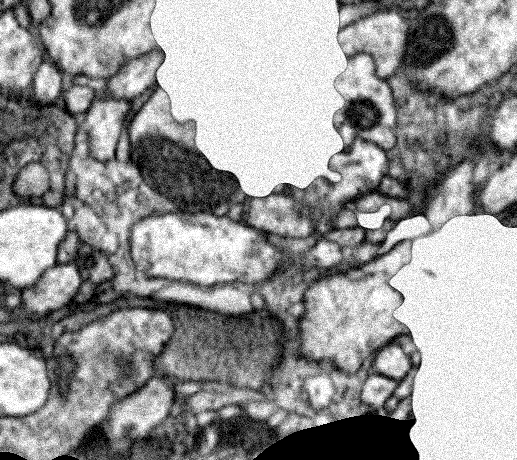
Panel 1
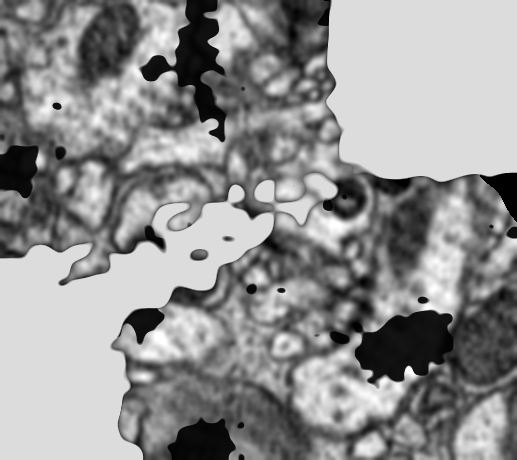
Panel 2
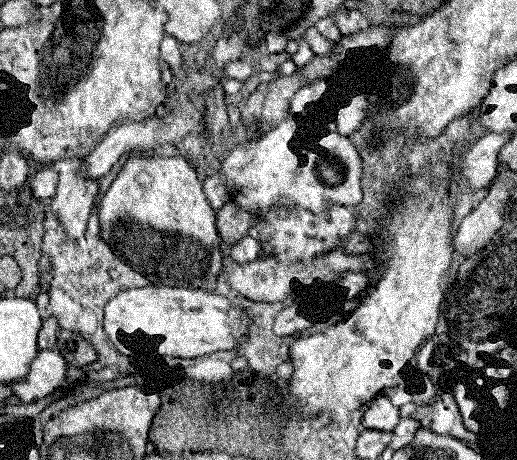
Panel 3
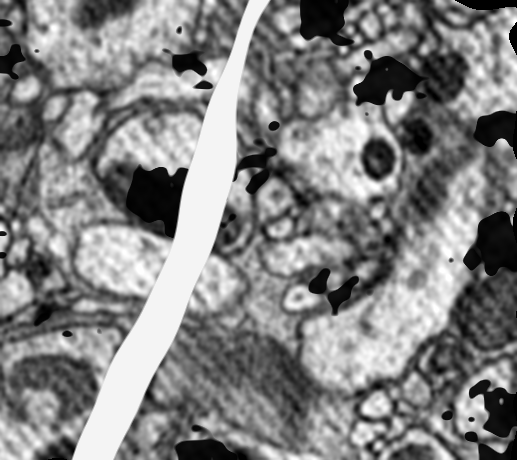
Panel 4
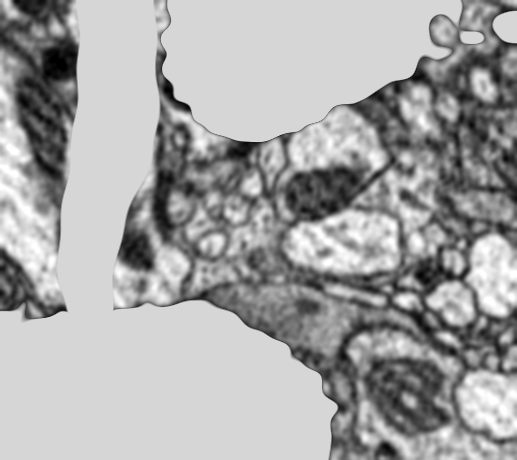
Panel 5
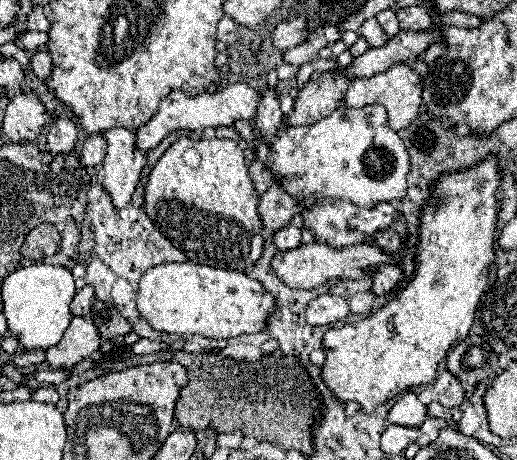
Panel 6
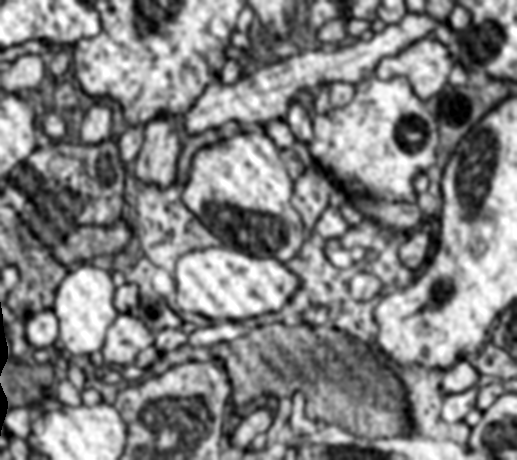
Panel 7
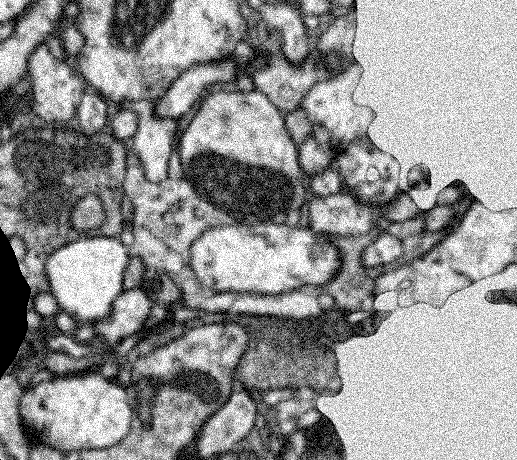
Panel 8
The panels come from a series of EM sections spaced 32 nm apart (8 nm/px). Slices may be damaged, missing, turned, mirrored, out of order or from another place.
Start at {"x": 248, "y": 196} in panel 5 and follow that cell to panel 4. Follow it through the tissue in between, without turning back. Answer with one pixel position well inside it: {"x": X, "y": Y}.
{"x": 280, "y": 230}

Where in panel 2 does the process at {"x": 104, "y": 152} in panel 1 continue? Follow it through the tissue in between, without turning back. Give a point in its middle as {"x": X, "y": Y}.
{"x": 92, "y": 198}

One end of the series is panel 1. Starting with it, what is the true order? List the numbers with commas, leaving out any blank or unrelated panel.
1, 8, 3, 6, 4, 2, 7, 5

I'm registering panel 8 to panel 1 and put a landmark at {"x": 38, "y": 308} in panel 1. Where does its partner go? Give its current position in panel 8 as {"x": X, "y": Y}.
{"x": 110, "y": 337}

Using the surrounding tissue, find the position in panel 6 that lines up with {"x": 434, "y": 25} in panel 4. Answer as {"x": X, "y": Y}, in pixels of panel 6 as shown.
{"x": 442, "y": 28}

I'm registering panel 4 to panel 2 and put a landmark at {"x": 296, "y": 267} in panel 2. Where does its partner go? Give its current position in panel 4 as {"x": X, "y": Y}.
{"x": 325, "y": 224}

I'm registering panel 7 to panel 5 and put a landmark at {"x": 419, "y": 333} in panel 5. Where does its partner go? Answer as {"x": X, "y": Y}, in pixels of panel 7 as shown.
{"x": 160, "y": 370}

